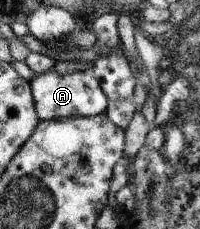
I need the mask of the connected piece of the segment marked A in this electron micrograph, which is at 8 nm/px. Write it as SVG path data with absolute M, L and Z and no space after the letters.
M53 69L51 72L34 74L34 78L30 78L29 83L39 121L53 120L54 118L97 116L105 113L109 104L108 98L100 89L98 80L90 72L82 71L59 75Z

